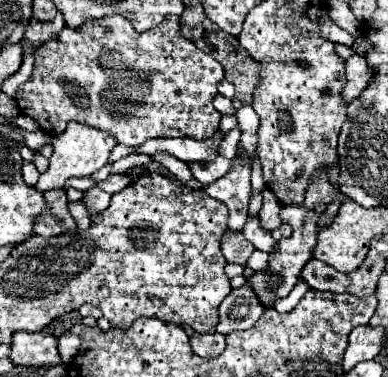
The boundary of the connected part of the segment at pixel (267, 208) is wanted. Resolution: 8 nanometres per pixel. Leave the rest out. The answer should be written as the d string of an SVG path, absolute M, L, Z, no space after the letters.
M264 190L262 192L262 196L264 196L264 204L262 204L262 208L260 208L260 222L264 224L264 228L268 228L268 230L274 230L276 226L280 226L282 224L282 218L280 218L280 202L276 200L276 196L274 196L274 192L272 190Z

